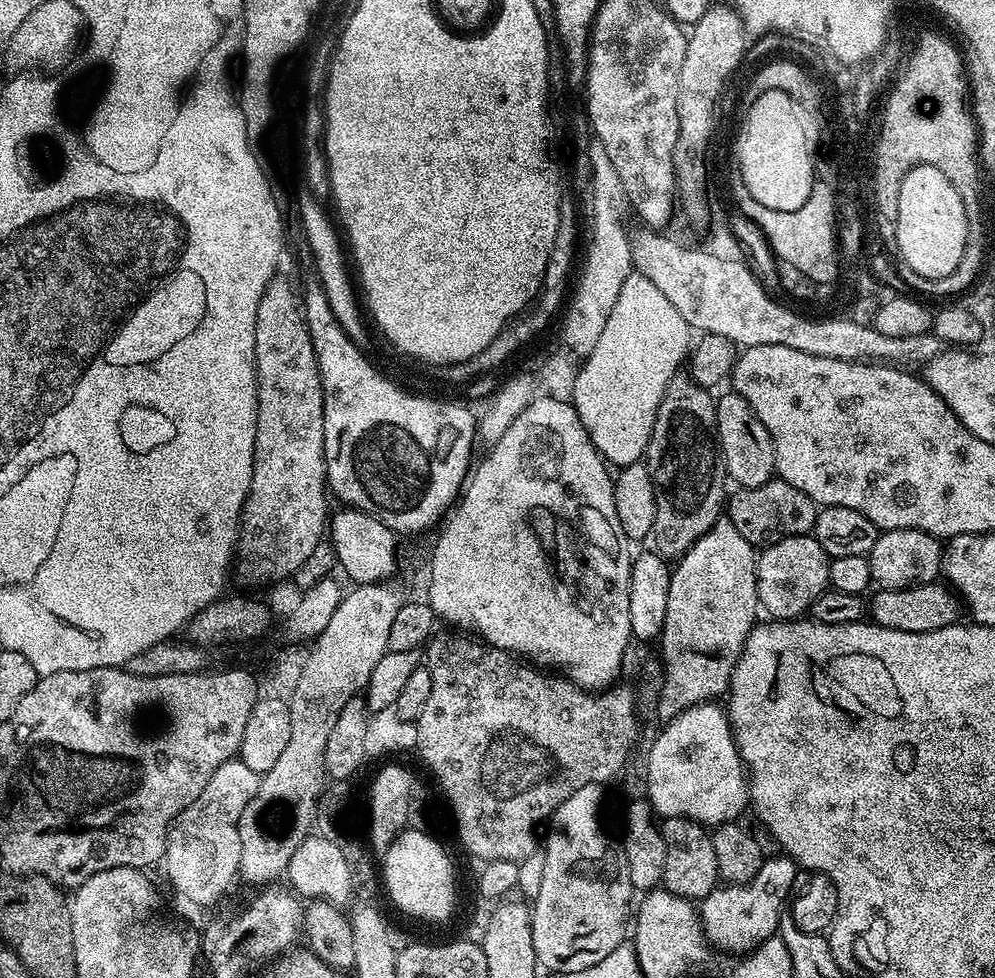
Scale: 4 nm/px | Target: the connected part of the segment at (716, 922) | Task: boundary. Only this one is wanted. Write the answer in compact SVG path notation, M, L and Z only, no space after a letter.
M770 856L765 859L758 874L754 874L744 883L721 883L713 892L706 894L706 898L698 904L698 915L705 941L711 947L713 944L724 952L747 954L753 948L766 943L771 936L777 935L780 930L780 919L793 895L792 887L796 884L796 872L798 873L798 865L791 856Z

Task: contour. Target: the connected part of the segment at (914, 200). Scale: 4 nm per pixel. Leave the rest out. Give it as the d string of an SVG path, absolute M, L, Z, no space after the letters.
M919 164L914 166L902 178L902 188L899 193L897 216L897 242L901 259L907 265L907 271L917 272L926 278L946 278L958 266L967 244L968 222L966 210L963 208L962 198L958 190L934 166Z

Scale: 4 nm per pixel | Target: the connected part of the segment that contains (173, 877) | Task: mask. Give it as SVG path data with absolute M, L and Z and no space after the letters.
M233 758L222 762L218 770L214 770L214 778L206 782L206 790L182 810L182 814L173 822L168 830L168 841L164 851L162 869L168 875L172 888L188 904L197 904L200 908L208 908L240 875L239 862L242 860L242 839L239 838L239 819L247 804L258 794L261 773L250 770L246 762Z

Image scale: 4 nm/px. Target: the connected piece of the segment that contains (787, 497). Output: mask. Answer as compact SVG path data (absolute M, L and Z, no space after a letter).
M779 478L767 480L762 486L735 489L736 493L726 500L726 519L732 523L734 530L754 546L767 546L785 536L806 536L811 533L818 505L802 490L790 486L790 482Z

